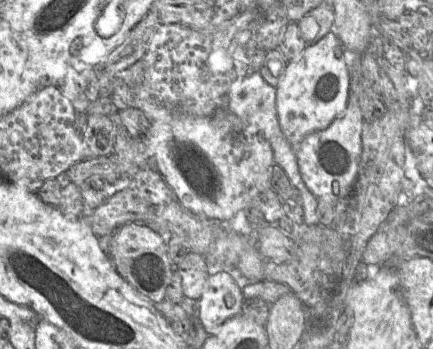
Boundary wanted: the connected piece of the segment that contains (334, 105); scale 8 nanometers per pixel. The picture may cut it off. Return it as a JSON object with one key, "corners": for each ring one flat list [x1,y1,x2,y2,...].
{"corners":[[334,32,305,49,288,62,276,88,276,107,281,129,296,149,310,133,327,128,348,105,350,76,344,59,344,47]]}

